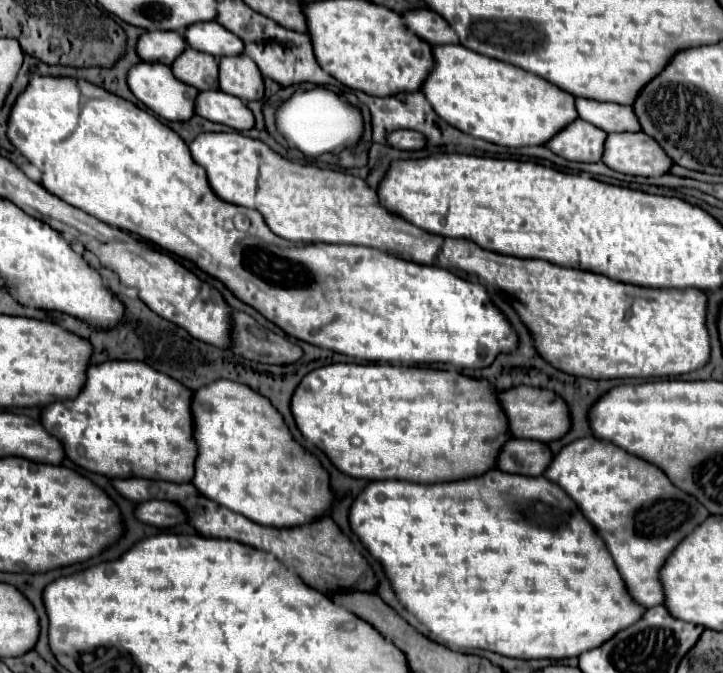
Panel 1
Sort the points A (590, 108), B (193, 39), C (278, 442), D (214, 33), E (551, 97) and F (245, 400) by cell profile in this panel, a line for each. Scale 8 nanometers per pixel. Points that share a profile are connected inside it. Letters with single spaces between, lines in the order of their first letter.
A
B D
C F
E

